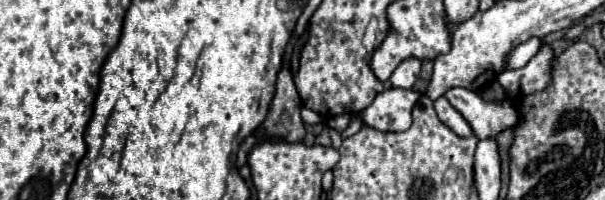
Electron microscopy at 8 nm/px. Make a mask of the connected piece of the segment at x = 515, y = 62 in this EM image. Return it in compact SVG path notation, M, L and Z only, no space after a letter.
M539 39L517 45L517 47L509 53L509 57L507 57L507 61L505 61L503 71L507 71L507 69L521 69L521 67L525 67L525 65L531 61L531 57L539 51L539 47L541 47L541 41L539 41Z

